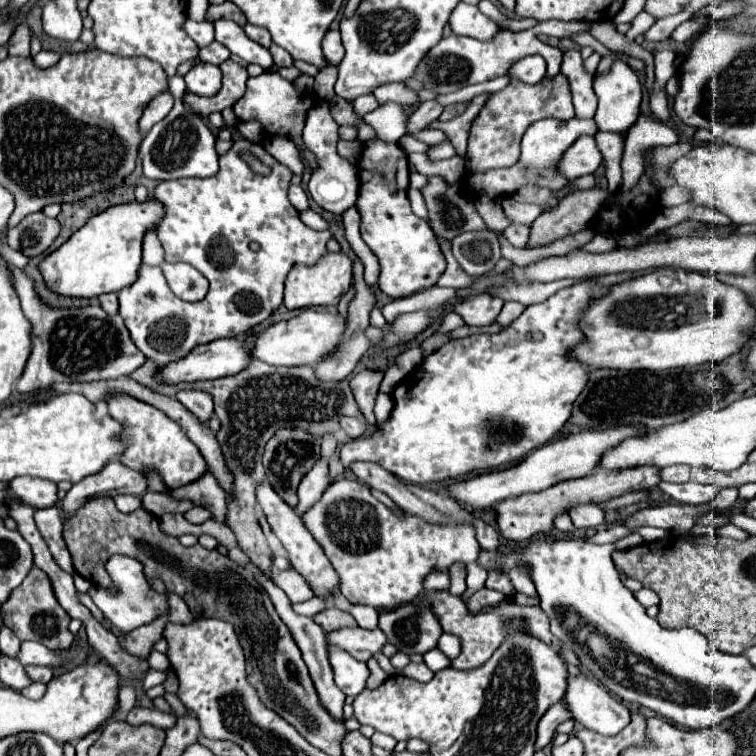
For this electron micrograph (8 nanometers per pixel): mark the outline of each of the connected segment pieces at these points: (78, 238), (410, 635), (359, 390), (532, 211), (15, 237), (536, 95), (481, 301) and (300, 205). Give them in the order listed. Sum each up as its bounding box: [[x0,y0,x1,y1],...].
[[40,199,164,297],[380,597,442,653],[350,371,382,425],[504,197,544,225],[8,211,60,257],[466,75,574,171],[452,295,504,327],[288,185,308,211]]

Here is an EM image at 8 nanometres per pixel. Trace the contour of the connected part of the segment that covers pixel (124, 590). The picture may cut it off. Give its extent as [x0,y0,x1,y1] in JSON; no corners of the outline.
[88,555,168,633]

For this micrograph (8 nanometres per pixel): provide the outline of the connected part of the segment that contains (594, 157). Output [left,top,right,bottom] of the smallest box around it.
[560,137,602,181]

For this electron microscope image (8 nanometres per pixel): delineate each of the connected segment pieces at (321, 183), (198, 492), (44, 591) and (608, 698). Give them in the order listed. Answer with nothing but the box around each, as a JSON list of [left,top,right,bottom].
[[302,101,358,213],[170,469,226,521],[2,567,74,649],[562,673,630,735]]

